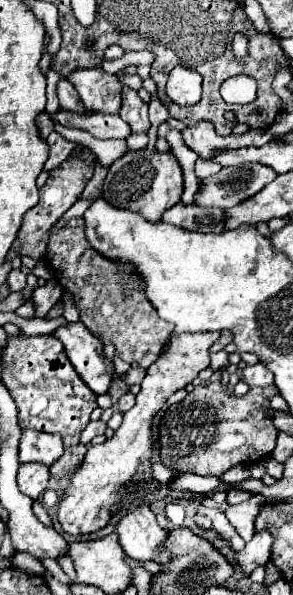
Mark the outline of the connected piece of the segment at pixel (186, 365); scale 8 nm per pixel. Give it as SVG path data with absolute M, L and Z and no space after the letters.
M174 333L160 357L148 369L142 389L136 395L136 405L124 413L122 425L114 431L114 437L100 445L92 445L76 473L72 475L64 497L58 503L58 523L70 535L86 535L104 529L118 509L142 503L150 493L158 491L158 483L152 477L152 419L166 405L166 399L192 383L202 369L210 365L210 347L220 335L214 333Z

